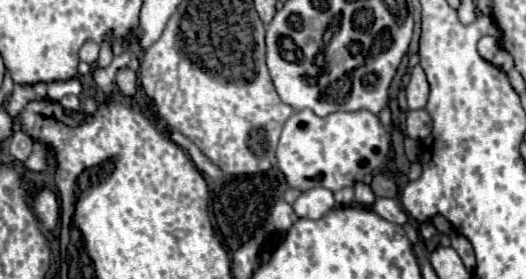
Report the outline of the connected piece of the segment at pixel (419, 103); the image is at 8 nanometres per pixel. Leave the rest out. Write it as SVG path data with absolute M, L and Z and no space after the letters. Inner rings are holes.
M414 66L414 68L412 68L410 84L408 84L408 88L406 88L408 108L410 108L410 110L424 108L426 102L428 102L428 94L430 94L430 88L428 88L428 80L426 80L424 70L422 70L422 66Z

